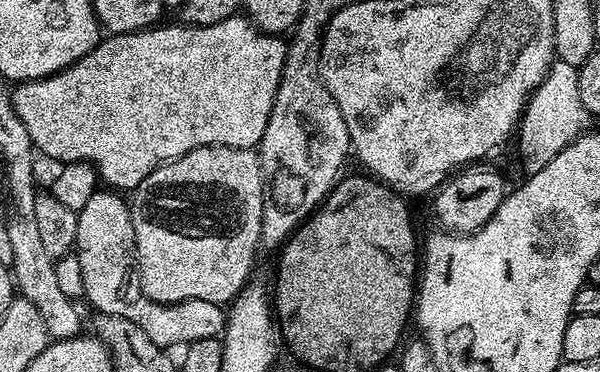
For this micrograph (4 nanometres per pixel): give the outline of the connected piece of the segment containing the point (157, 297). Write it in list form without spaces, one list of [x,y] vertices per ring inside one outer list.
[[[201,146],[172,162],[157,166],[129,195],[130,219],[134,229],[134,256],[137,261],[140,288],[154,302],[175,303],[188,300],[206,300],[219,304],[229,304],[240,293],[243,286],[251,281],[250,269],[254,257],[260,254],[262,240],[262,165],[253,149],[237,150],[231,146]]]

